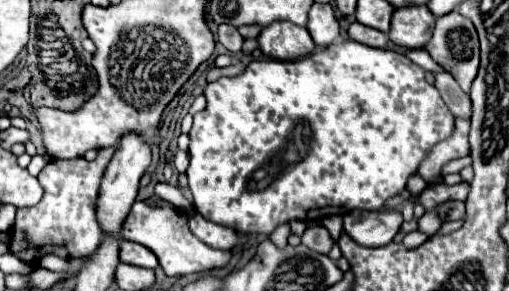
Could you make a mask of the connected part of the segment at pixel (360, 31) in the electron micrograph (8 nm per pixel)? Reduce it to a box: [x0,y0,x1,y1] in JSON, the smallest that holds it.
[348,21,388,47]

